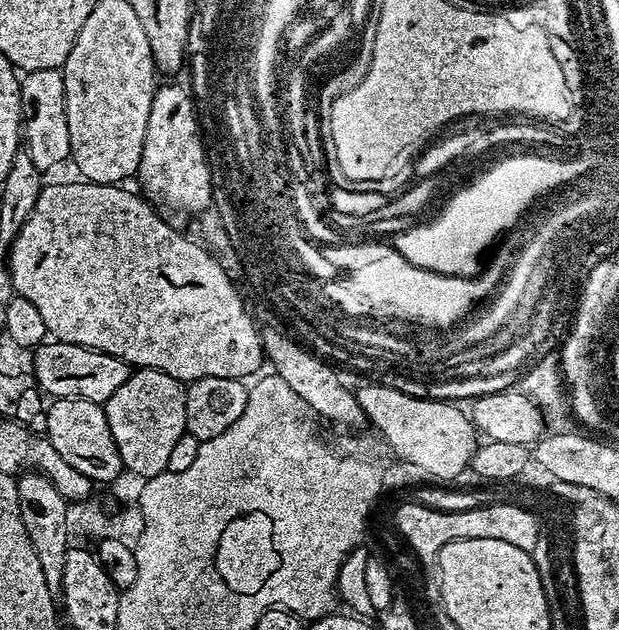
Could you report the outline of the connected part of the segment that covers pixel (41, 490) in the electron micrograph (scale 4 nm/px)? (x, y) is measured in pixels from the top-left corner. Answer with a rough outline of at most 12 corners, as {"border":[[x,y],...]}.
{"border":[[42,473],[16,478],[45,588],[60,594],[69,502]]}

